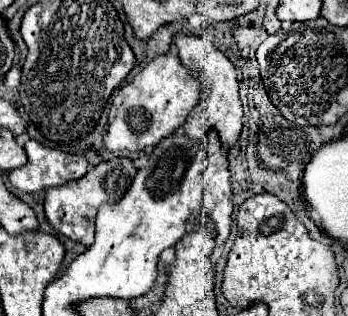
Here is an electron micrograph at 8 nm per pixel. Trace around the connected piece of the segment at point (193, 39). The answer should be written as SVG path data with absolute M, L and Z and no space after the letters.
M177 33L173 37L175 47L179 49L179 59L197 73L203 89L211 89L205 97L201 97L199 105L196 105L187 117L183 129L186 135L191 135L193 141L202 143L207 138L207 131L215 127L221 143L225 143L225 147L233 147L239 141L239 133L243 127L243 107L241 107L241 99L239 99L239 81L237 81L237 73L235 73L235 65L227 59L225 53L221 53L213 41L199 37L199 35L185 35L185 33Z

